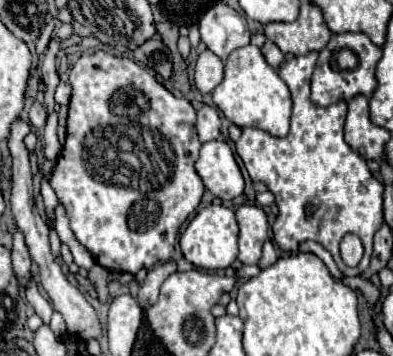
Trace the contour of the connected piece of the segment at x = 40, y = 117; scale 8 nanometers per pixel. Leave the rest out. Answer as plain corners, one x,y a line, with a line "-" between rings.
34,102
32,108
30,108
28,118
30,118
30,124
32,124
34,128
42,128
42,126
46,124
46,108
44,108
40,102

